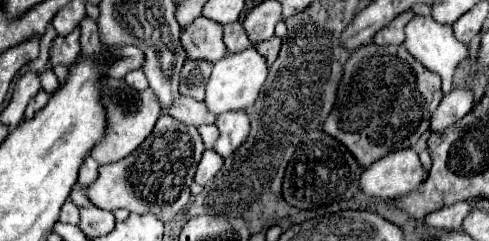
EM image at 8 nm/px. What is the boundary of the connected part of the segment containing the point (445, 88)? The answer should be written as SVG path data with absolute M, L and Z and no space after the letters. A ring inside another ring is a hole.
M414 16L406 24L404 46L424 68L428 68L428 70L432 70L432 72L442 76L442 92L448 94L450 92L450 84L452 84L452 74L454 74L456 66L468 56L468 48L454 38L452 26L436 24L436 20L432 20L432 16Z

